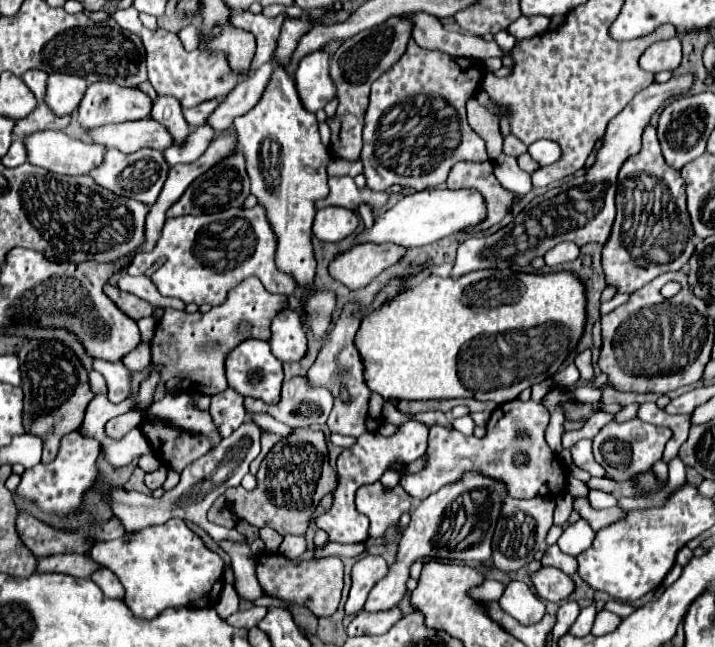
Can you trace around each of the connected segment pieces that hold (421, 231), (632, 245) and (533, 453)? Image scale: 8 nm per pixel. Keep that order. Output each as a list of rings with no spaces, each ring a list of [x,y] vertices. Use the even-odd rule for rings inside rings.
[[[425,189],[419,193],[411,193],[401,199],[397,205],[379,213],[375,217],[373,229],[363,229],[357,235],[357,243],[373,241],[373,243],[395,243],[401,247],[421,247],[435,243],[447,235],[465,231],[467,227],[475,227],[485,221],[487,203],[479,191],[473,189]]]
[[[647,127],[643,133],[643,149],[623,163],[619,171],[619,191],[617,191],[617,219],[609,241],[603,247],[603,271],[609,285],[619,287],[619,293],[633,293],[645,283],[667,271],[679,271],[693,255],[693,227],[685,207],[685,181],[681,173],[669,167],[663,159],[655,127]]]
[[[513,399],[509,403],[503,403],[499,405],[493,415],[491,415],[491,421],[487,425],[487,435],[483,439],[477,439],[475,435],[471,437],[465,437],[461,435],[459,431],[449,431],[441,425],[433,425],[429,429],[429,447],[427,447],[427,455],[429,455],[429,461],[427,461],[427,467],[415,475],[405,475],[401,479],[401,487],[415,499],[415,501],[423,501],[425,497],[429,497],[431,493],[439,491],[441,487],[449,485],[449,483],[455,483],[459,481],[465,473],[479,473],[479,475],[485,475],[485,477],[491,477],[491,479],[497,479],[499,483],[505,483],[507,487],[507,493],[515,499],[529,499],[529,497],[545,497],[549,495],[551,499],[559,497],[561,493],[565,493],[565,483],[567,483],[567,467],[559,461],[559,457],[549,449],[543,433],[549,425],[549,411],[541,405],[541,403],[535,403],[535,401],[521,401],[521,399]],[[519,451],[527,451],[529,453],[529,463],[525,467],[515,467],[513,463],[513,455],[519,453]]]

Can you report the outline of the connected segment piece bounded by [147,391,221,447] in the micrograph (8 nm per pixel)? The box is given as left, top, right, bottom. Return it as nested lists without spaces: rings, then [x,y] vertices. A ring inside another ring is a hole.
[[[169,391],[169,395],[165,395],[165,399],[155,401],[147,409],[147,415],[169,421],[169,425],[179,427],[179,429],[209,435],[213,439],[213,447],[221,441],[221,437],[219,437],[219,433],[211,421],[211,415],[195,405],[193,393]]]

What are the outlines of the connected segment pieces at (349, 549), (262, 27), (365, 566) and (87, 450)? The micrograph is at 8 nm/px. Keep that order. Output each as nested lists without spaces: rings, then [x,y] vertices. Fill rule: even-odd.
[[[327,543],[323,549],[315,551],[315,557],[329,557],[329,555],[337,555],[337,557],[359,557],[365,551],[365,545],[341,545],[341,543]]]
[[[251,11],[233,15],[233,19],[231,19],[233,25],[241,27],[245,31],[251,31],[255,35],[255,39],[257,39],[257,53],[253,57],[251,73],[257,71],[257,67],[261,67],[265,61],[271,61],[283,19],[285,19],[283,13],[273,17],[273,19],[267,19],[265,15],[253,15]]]
[[[367,555],[353,565],[353,571],[351,571],[353,587],[345,605],[345,613],[349,617],[357,615],[363,609],[369,591],[375,587],[379,579],[387,575],[387,571],[389,571],[389,565],[381,555]]]
[[[69,433],[61,439],[61,449],[55,461],[43,465],[39,463],[33,469],[27,469],[21,475],[21,483],[15,493],[27,495],[27,499],[33,499],[39,503],[39,507],[47,513],[69,513],[73,511],[85,491],[93,485],[97,471],[95,471],[95,461],[99,457],[99,443],[95,439],[85,439],[79,433]]]

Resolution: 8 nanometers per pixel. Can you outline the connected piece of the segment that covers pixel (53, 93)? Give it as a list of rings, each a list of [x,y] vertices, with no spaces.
[[[51,73],[47,79],[45,105],[49,105],[49,109],[59,117],[71,115],[77,109],[79,101],[83,99],[85,89],[87,81],[77,75]]]

